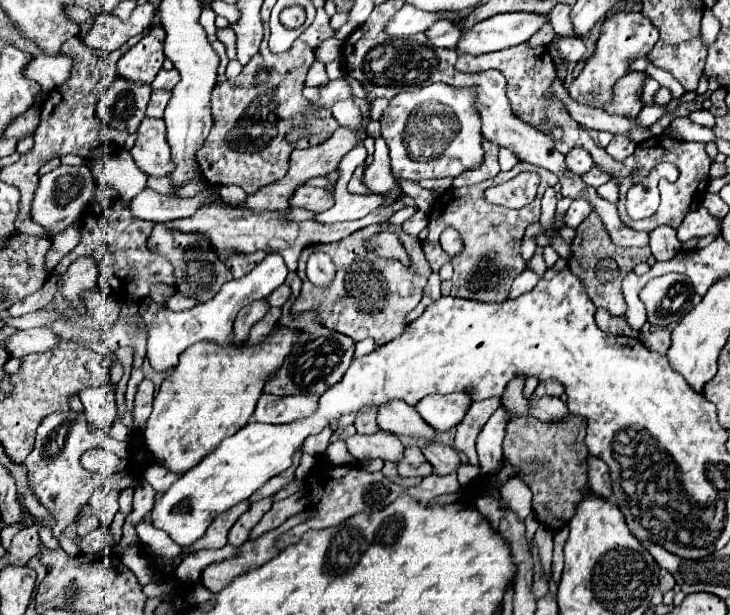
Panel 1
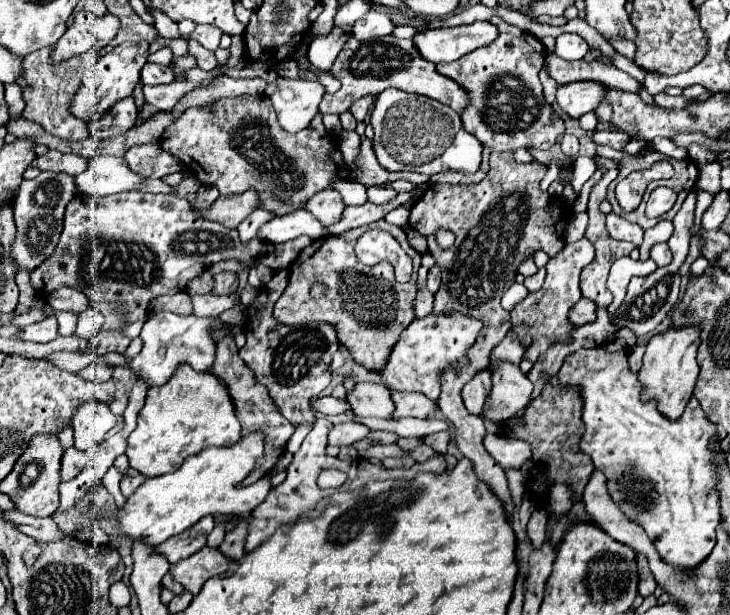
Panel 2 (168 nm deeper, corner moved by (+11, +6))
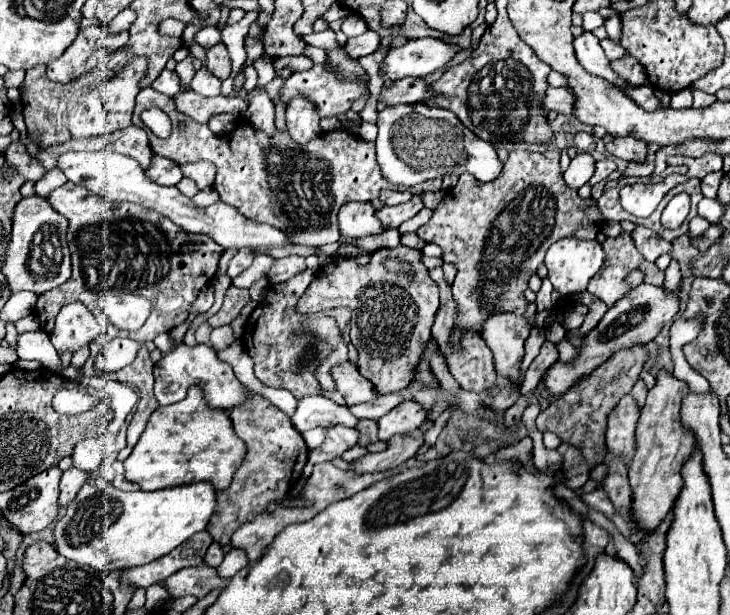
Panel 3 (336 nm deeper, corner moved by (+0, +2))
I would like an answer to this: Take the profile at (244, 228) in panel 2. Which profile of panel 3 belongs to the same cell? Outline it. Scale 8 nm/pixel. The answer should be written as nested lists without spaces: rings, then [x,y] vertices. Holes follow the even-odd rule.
[[[243,248],[243,250],[239,250],[231,260],[229,260],[229,268],[227,268],[227,272],[231,272],[231,278],[235,278],[235,276],[239,276],[243,270],[247,270],[249,266],[251,266],[251,262],[253,262],[253,254],[251,254],[251,248]]]

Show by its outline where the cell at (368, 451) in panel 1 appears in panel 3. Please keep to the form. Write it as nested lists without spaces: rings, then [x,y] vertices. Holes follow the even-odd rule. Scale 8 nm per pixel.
[[[341,424],[329,426],[325,442],[319,448],[315,448],[313,452],[309,452],[309,462],[319,464],[319,462],[327,462],[335,456],[341,456],[345,450],[349,450],[351,446],[357,444],[357,436],[359,436],[359,432],[355,428],[345,428]]]

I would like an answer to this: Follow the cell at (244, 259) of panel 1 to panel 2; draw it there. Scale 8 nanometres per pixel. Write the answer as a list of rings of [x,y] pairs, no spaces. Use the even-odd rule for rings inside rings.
[[[220,272],[214,276],[214,290],[212,294],[232,294],[236,292],[238,284],[238,274],[236,272]]]

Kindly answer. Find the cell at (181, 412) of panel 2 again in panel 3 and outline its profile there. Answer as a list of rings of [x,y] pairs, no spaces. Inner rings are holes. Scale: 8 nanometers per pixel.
[[[191,388],[187,400],[173,406],[159,406],[149,416],[137,446],[125,460],[123,476],[125,480],[139,484],[145,492],[193,482],[209,482],[215,492],[221,492],[231,484],[231,476],[239,468],[243,456],[243,440],[235,436],[229,416],[223,416],[223,412],[211,412],[211,408],[203,404],[203,392]]]

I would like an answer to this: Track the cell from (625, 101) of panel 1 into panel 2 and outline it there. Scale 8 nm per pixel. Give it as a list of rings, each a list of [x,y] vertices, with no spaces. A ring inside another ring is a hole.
[[[570,82],[558,86],[556,100],[562,110],[566,110],[572,118],[580,118],[586,112],[592,112],[604,100],[608,88],[600,82]]]

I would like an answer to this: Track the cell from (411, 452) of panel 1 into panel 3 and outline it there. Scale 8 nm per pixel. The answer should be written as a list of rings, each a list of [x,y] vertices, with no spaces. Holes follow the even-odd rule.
[[[359,420],[357,432],[359,432],[359,444],[361,446],[377,442],[377,422],[373,422],[373,420]]]

